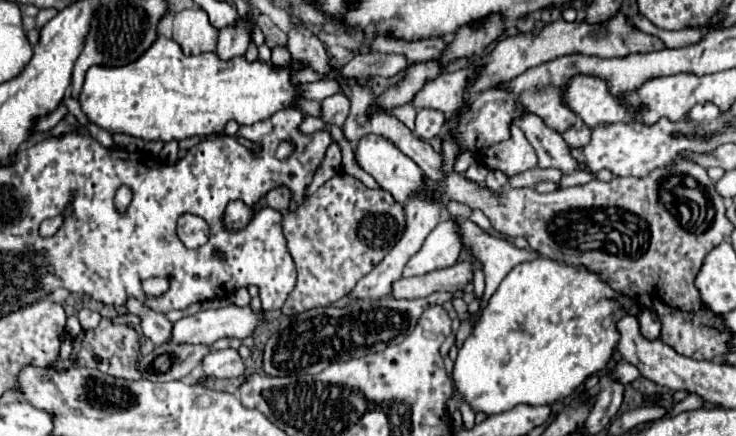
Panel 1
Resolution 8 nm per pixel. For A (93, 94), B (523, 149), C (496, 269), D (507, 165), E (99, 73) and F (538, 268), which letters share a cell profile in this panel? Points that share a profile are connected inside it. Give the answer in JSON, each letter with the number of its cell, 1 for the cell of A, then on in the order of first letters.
{"A":1,"B":2,"C":3,"D":2,"E":1,"F":4}

